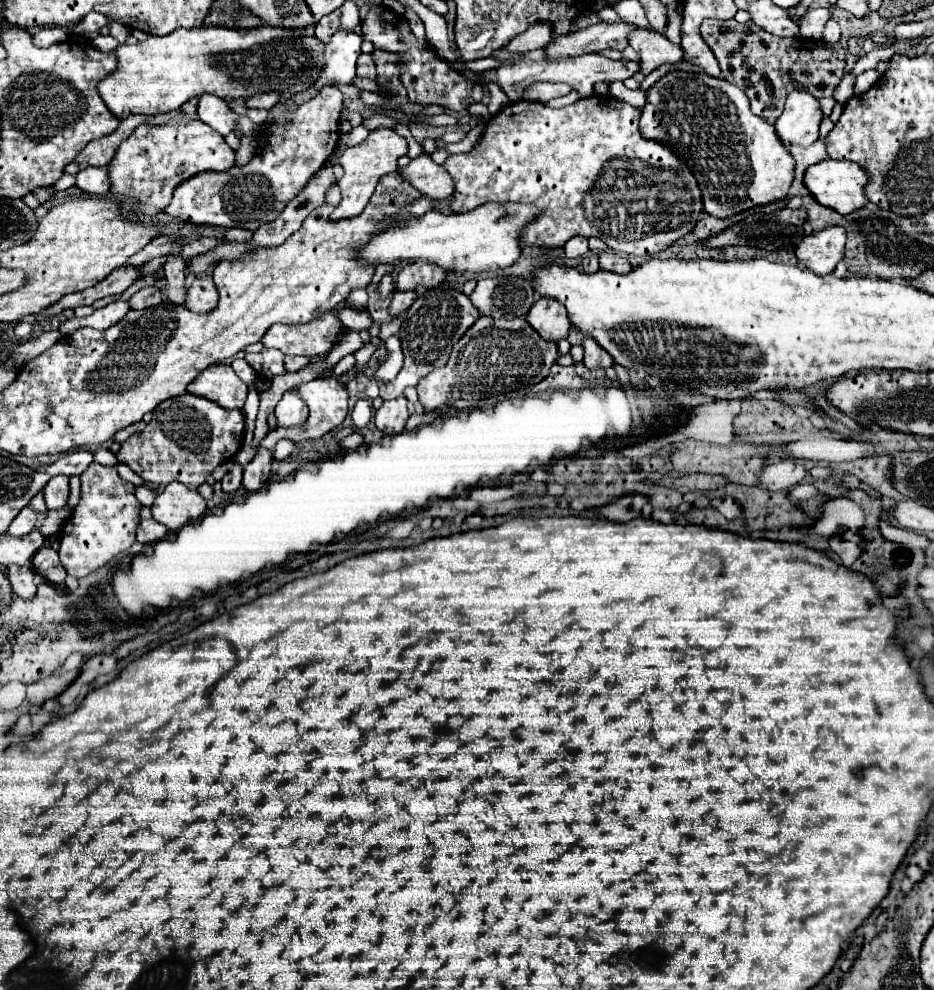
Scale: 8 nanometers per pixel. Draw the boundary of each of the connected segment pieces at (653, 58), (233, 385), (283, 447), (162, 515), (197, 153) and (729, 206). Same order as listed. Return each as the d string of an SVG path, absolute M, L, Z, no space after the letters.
M640 28L638 30L632 30L628 34L628 44L638 52L640 66L642 66L642 70L639 70L632 78L624 81L627 88L632 90L638 89L643 80L641 78L650 74L652 70L656 70L658 66L662 66L662 64L678 64L682 60L682 56L684 56L684 52L680 50L680 46L672 44L666 36L662 36L662 34L654 32L654 30L640 30Z
M228 364L208 366L196 382L186 388L188 394L208 398L226 410L242 410L248 394L248 386Z
M278 440L276 448L274 448L274 460L284 460L294 452L296 444L292 440Z
M180 482L168 484L152 504L154 520L168 526L168 530L180 530L186 522L200 518L202 512L206 512L206 500Z
M186 118L164 124L164 126L138 126L130 138L126 138L116 158L110 162L110 192L114 196L132 198L138 202L136 214L140 220L152 218L168 206L174 188L186 178L202 170L226 170L234 166L234 150L226 140L212 130L208 124L196 120L188 122Z
M692 72L666 74L648 90L648 100L640 118L640 132L648 140L668 144L678 154L678 158L682 158L682 162L694 170L704 198L704 210L716 218L728 218L754 206L780 202L786 198L794 180L796 162L784 144L780 144L774 126L754 116L746 94L722 78Z

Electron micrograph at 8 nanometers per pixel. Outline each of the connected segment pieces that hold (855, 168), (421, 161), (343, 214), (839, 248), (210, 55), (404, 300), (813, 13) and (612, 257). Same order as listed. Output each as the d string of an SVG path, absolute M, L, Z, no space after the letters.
M828 158L816 166L810 166L804 176L804 184L814 194L814 198L822 206L828 206L840 214L850 214L868 204L868 198L864 194L868 180L870 180L868 174L856 162L840 162L840 160L832 160L832 158Z
M426 152L414 158L406 168L400 170L404 178L408 178L422 196L430 196L434 200L450 198L454 192L454 182L444 166L436 164Z
M376 128L362 144L354 146L354 148L346 148L340 156L342 156L342 168L344 168L344 176L342 180L338 180L338 186L342 190L342 202L338 204L338 208L332 212L330 220L344 220L344 218L354 218L358 216L370 196L374 194L374 188L378 184L378 180L388 174L388 172L394 172L398 166L396 166L396 160L400 156L404 156L408 150L408 142L404 136L396 134L392 128Z
M828 228L812 232L796 248L798 260L816 274L828 274L836 268L844 254L846 232L842 228Z
M220 26L178 28L168 36L150 36L140 44L120 44L116 50L118 72L104 78L98 90L120 120L130 114L156 116L178 110L184 102L202 94L216 94L226 100L248 98L260 92L298 94L320 76L324 46L314 36L314 26L258 26L252 30Z
M396 292L390 306L388 306L388 312L392 316L400 316L412 306L414 300L416 300L416 292Z
M828 8L808 10L806 16L802 18L802 24L800 24L800 36L812 38L812 40L822 40L822 32L824 32L824 26L828 20L830 20Z
M602 252L600 268L608 270L608 272L616 272L616 274L628 274L632 270L628 258L624 254L616 254L616 252Z

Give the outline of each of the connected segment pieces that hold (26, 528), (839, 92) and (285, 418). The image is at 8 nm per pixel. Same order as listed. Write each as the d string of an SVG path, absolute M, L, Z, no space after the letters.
M26 506L18 514L18 518L12 522L12 526L8 528L8 534L10 536L26 536L26 534L30 534L36 528L36 524L38 524L38 516L40 514L36 510L32 510L30 506Z
M846 74L844 78L842 78L842 82L840 82L840 86L836 88L836 94L834 94L834 98L836 98L836 102L848 102L852 96L854 96L854 82L856 82L856 76L854 74Z
M288 390L282 396L282 400L278 402L278 406L276 406L274 412L276 412L276 420L278 420L280 428L302 424L308 418L308 406L306 406L306 402L294 390Z

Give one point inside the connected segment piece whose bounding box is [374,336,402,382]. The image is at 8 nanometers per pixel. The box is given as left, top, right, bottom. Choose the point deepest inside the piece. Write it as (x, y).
(388, 370)

